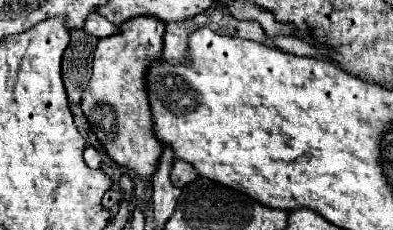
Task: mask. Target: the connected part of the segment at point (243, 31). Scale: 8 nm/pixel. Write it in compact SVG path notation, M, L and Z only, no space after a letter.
M239 21L237 37L253 39L253 41L259 41L259 43L265 43L267 41L267 37L263 35L263 29L259 27L259 23L249 23L249 21Z

